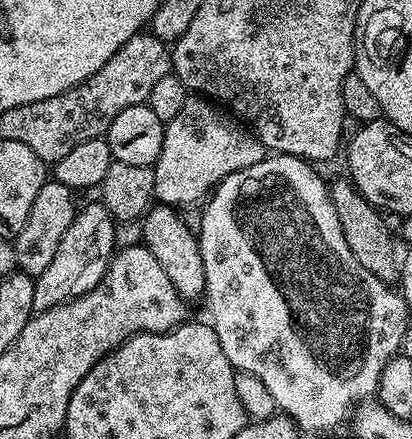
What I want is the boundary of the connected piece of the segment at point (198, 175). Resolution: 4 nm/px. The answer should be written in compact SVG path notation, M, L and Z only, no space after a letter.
M206 98L187 99L180 114L176 114L176 118L165 121L165 125L164 146L160 146L160 158L152 165L154 169L154 200L160 204L197 205L207 193L217 188L221 180L240 170L248 170L248 166L256 166L256 162L265 160L268 155L267 148L258 141L257 136L249 127L243 126L233 115L227 114L217 103Z

